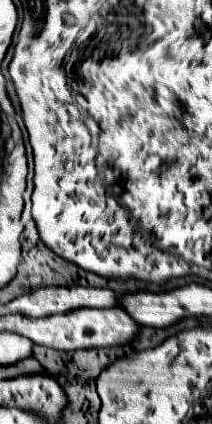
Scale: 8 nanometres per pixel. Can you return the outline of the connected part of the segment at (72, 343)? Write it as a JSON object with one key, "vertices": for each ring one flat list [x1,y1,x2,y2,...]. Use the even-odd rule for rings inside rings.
{"vertices":[[81,308,71,310,69,314,55,314,45,318,21,316,21,330,17,334,57,350,77,350,77,348,97,348,97,346,115,346,127,344,137,334,137,322,127,316,121,308]]}

